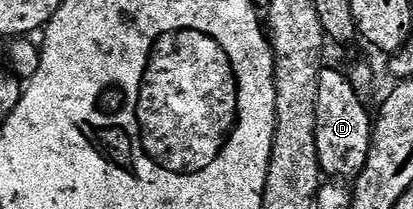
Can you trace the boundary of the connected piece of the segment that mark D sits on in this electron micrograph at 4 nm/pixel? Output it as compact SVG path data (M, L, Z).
M330 66L323 67L316 98L316 150L323 173L342 182L357 178L368 158L371 131L371 113L356 98L347 73L337 72Z

